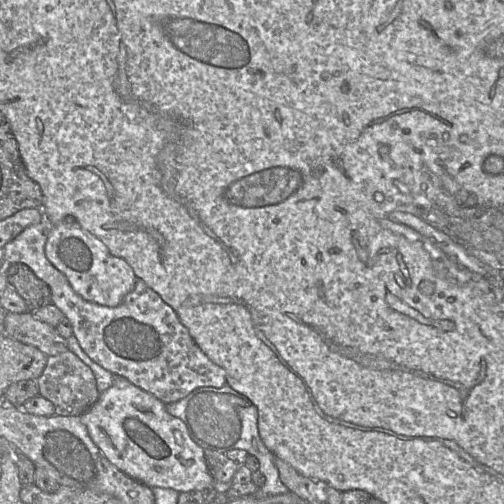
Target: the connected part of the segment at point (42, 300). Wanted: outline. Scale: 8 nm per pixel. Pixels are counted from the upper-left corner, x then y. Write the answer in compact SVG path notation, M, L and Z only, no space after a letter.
M23 263L6 264L3 271L7 277L8 286L11 286L23 298L28 311L51 304L49 286Z

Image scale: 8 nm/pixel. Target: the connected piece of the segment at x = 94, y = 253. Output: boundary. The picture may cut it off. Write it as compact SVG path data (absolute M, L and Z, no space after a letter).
M63 221L49 226L45 255L66 276L78 295L100 305L118 306L137 282L132 267L123 258L112 255L100 239L76 222Z

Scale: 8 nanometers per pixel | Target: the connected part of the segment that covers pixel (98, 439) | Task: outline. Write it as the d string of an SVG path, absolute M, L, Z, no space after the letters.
M114 375L113 384L80 420L102 454L120 471L150 488L171 488L193 492L213 487L204 450L189 436L182 420L170 415L165 404L126 378Z

